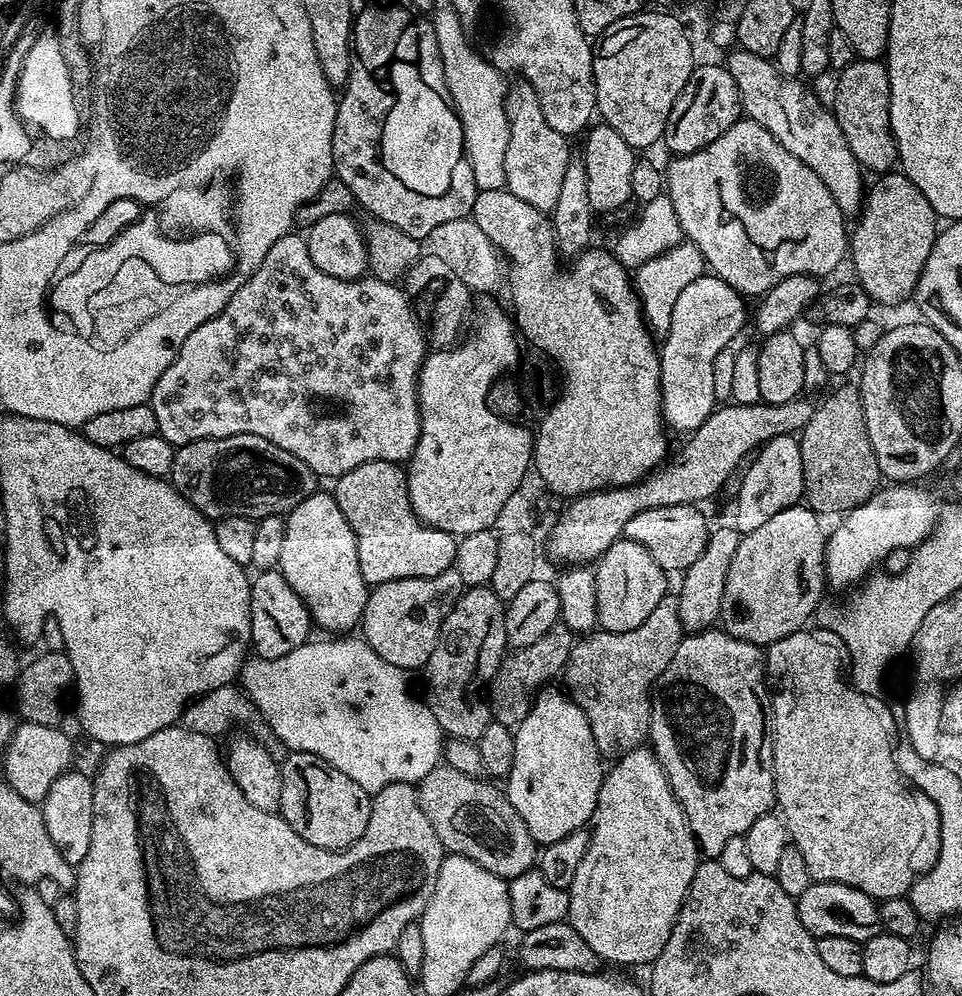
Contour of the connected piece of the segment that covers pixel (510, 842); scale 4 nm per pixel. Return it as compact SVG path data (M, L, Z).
M438 766L419 780L418 799L422 814L426 814L430 826L434 826L434 834L438 834L444 849L451 855L470 858L470 862L478 862L478 866L490 870L490 874L510 881L534 868L538 845L507 795L487 782L492 783Z

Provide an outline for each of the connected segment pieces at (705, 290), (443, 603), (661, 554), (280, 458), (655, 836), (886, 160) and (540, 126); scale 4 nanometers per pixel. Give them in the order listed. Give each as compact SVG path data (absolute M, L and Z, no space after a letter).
M715 274L690 282L678 294L670 330L660 344L660 397L664 423L672 431L691 434L715 411L713 367L716 354L729 347L746 322L745 297Z
M455 567L430 578L402 578L382 582L369 591L362 617L362 639L386 662L405 670L423 669L438 642L444 619L466 591Z
M679 504L678 506L658 506L650 510L642 510L626 522L624 536L636 540L646 550L650 550L650 558L662 566L666 574L683 573L684 569L694 566L702 554L708 541L710 525L704 521L701 509L695 504Z
M254 434L210 438L176 448L170 483L209 520L245 516L257 521L264 516L284 516L298 502L318 490L318 477L302 458L294 458L282 446Z
M641 746L634 749L633 752L626 753L619 757L616 764L607 769L604 774L604 781L598 790L598 802L596 803L596 814L590 821L590 835L588 837L588 849L578 865L578 874L574 874L574 882L566 889L569 898L569 908L567 914L567 923L571 924L578 934L582 934L582 939L590 950L601 960L609 960L612 964L644 964L651 965L653 960L662 954L662 946L666 946L666 938L670 938L670 930L674 930L674 922L678 914L684 909L684 899L688 896L688 887L692 884L692 879L696 873L698 863L698 849L696 839L692 837L692 831L688 825L688 820L684 816L684 811L679 802L676 801L676 795L672 792L670 782L666 778L664 768L658 762L656 753L651 747Z
M853 60L850 66L839 69L836 97L830 100L838 126L846 134L846 146L859 162L861 169L883 174L897 167L896 139L890 126L890 82L888 69L880 60Z
M526 82L519 83L513 88L511 85L504 94L506 118L510 126L510 142L506 142L504 187L515 189L520 194L544 192L539 203L545 209L551 210L554 202L558 202L562 177L566 174L566 166L570 159L569 141L562 134L558 134L558 130L554 130L550 122L546 122L546 114L542 114L536 91Z

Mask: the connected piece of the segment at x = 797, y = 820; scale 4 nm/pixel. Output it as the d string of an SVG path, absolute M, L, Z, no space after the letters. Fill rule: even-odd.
M828 627L829 629L811 628L795 632L786 638L778 638L778 642L767 645L766 648L766 684L770 689L772 773L774 774L779 815L788 828L791 847L796 848L798 854L802 854L803 860L806 861L806 870L810 870L813 881L842 882L846 886L854 886L858 890L862 890L877 902L899 896L907 897L908 891L912 889L912 884L916 879L919 876L925 876L938 862L938 854L940 853L938 810L934 806L934 802L930 802L930 798L926 798L926 794L922 794L917 788L912 787L898 770L896 765L898 737L894 714L890 714L888 709L889 701L870 692L861 692L850 679L849 673L846 671L850 664L848 648L844 645L844 639L841 638L839 632L831 627Z

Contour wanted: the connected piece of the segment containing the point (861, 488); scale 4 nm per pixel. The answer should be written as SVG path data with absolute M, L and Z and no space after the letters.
M855 383L836 388L824 401L816 404L810 422L798 433L802 454L802 474L804 475L803 499L807 507L817 514L840 512L847 514L859 504L865 504L881 487L882 477L878 458L874 458L874 446L870 446L870 434L866 434L866 418L862 410L862 398Z

